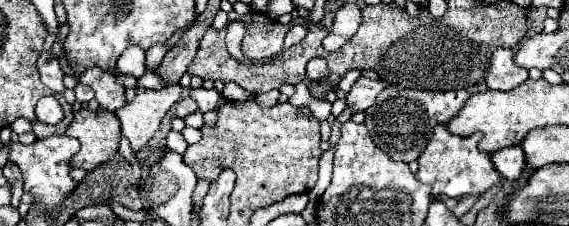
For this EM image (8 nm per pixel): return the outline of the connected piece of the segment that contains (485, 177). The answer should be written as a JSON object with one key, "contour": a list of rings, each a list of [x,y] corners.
{"contour":[[[445,125],[435,127],[433,137],[429,139],[425,151],[419,157],[417,179],[421,183],[431,185],[433,195],[443,193],[443,195],[455,197],[455,199],[467,197],[467,195],[481,197],[491,187],[501,183],[501,175],[495,171],[489,153],[481,153],[477,149],[477,143],[481,141],[481,137],[483,135],[479,135],[479,133],[469,135],[469,137],[457,137],[457,135],[451,135]]]}

